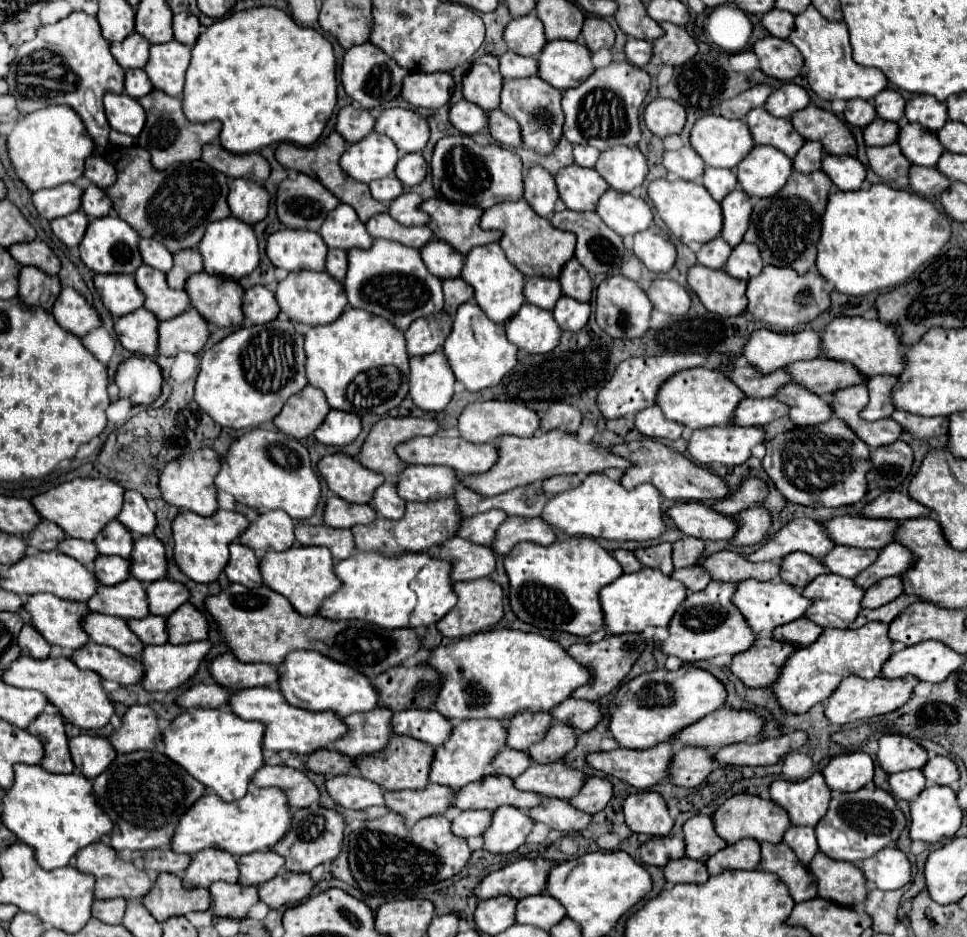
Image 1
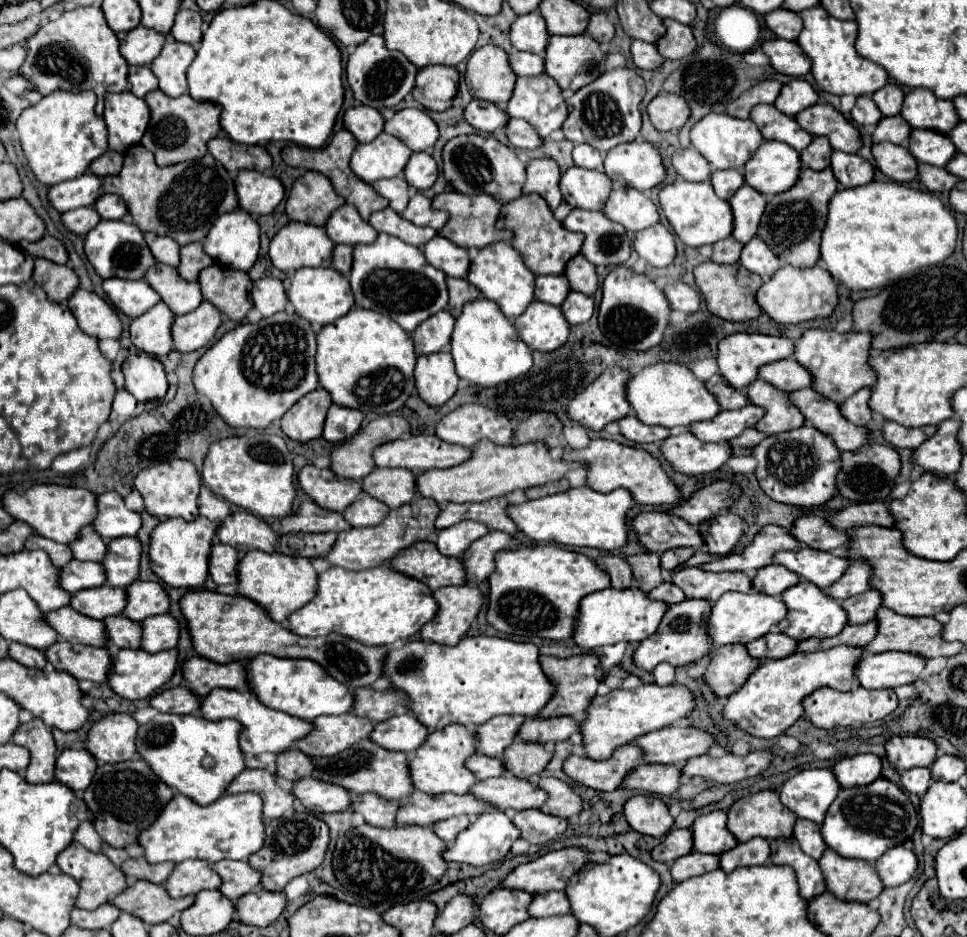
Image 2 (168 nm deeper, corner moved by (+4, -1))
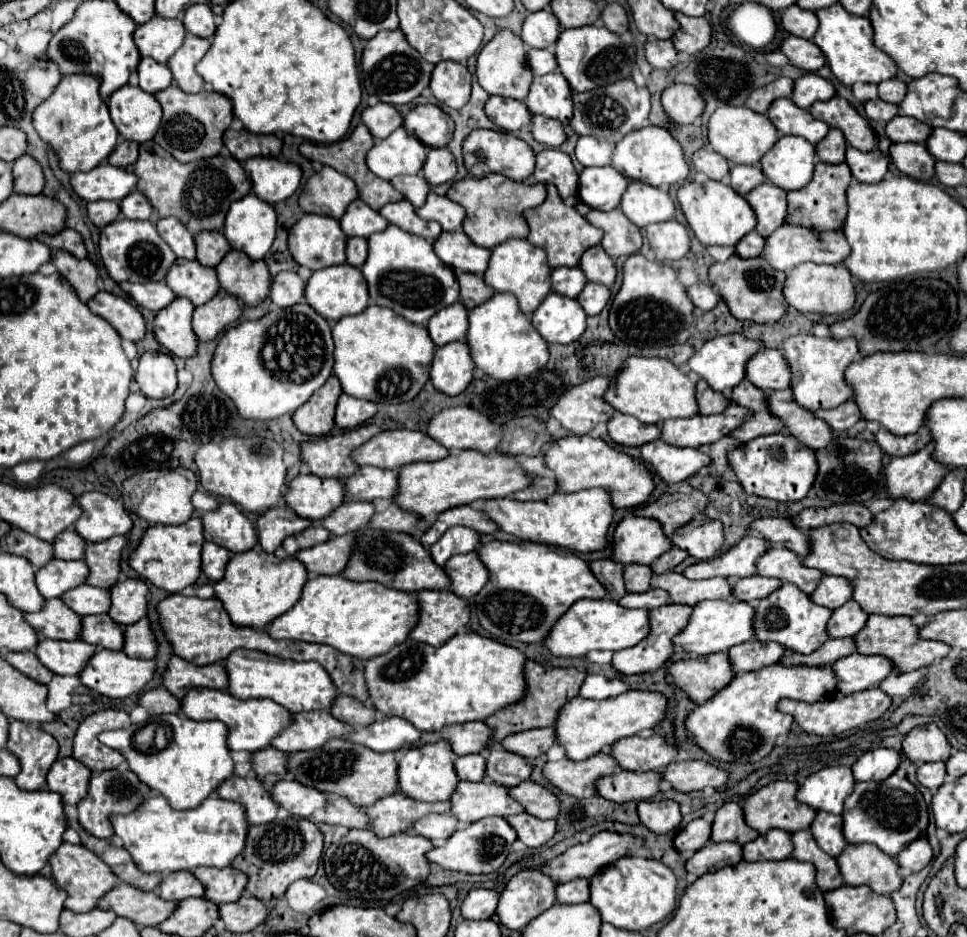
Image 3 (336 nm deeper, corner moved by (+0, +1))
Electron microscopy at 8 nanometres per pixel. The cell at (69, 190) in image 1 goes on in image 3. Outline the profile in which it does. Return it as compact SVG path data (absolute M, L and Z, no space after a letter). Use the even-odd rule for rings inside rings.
M102 162L94 170L72 174L70 184L74 192L88 202L92 200L120 202L126 194L130 194L136 188L138 176L126 172L124 168L116 168L108 162Z

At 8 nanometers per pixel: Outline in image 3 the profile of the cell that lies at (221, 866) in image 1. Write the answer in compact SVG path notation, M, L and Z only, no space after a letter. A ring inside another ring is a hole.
M172 872L166 878L162 878L158 886L158 896L162 900L180 902L190 896L202 896L204 886L192 876L192 872Z

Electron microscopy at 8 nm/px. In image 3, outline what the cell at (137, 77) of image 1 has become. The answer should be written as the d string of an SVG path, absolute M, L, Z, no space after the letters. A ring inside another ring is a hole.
M142 58L138 66L138 76L140 76L140 88L144 92L156 94L172 84L172 72L166 64L154 62L152 58Z

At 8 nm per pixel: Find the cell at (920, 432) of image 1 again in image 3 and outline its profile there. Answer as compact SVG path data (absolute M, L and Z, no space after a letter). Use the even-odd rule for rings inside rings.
M924 426L918 432L908 434L908 436L894 436L884 428L880 428L874 436L876 436L876 442L882 448L882 452L892 456L892 458L914 454L914 452L922 450L930 442L930 434L928 434L928 430Z

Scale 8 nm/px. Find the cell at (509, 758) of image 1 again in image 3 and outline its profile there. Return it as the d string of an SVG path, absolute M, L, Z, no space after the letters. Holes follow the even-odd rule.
M468 754L468 756L458 756L454 760L454 768L460 780L470 780L478 782L484 778L484 756L482 754Z

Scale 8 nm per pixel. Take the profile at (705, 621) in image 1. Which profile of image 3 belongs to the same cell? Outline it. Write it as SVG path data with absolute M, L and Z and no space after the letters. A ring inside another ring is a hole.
M666 604L666 606L660 606L660 608L654 608L648 612L648 618L650 618L650 634L638 642L636 646L628 648L628 650L620 650L620 652L614 652L612 656L612 666L614 670L630 676L630 674L644 674L644 672L652 672L652 670L658 670L666 658L672 656L672 638L686 626L688 618L690 618L690 606L682 606L682 604Z

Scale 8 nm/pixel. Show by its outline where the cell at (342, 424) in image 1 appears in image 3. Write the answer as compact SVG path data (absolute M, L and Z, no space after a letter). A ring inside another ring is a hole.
M342 394L338 398L338 408L336 408L336 426L338 428L356 428L370 420L378 410L376 402L370 400L358 400L348 394Z

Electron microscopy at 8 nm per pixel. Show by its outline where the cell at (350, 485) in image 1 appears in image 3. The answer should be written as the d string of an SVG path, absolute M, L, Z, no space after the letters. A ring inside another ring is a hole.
M302 474L302 476L296 476L288 484L284 492L284 502L286 502L286 508L294 510L300 518L322 520L324 516L328 516L334 508L338 508L344 502L344 484L332 478L318 478L314 474Z

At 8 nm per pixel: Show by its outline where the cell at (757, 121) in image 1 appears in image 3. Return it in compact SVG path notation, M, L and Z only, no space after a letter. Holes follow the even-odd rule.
M778 98L772 102L768 116L774 126L778 126L780 134L802 136L812 144L818 144L830 130L830 126L822 120L816 120L808 114L808 110L798 108L790 98Z

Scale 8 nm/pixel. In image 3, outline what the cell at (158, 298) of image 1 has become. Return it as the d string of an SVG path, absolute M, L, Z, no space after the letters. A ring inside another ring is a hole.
M176 260L166 276L166 284L184 298L190 298L194 306L206 304L220 290L216 268L202 266L196 260Z

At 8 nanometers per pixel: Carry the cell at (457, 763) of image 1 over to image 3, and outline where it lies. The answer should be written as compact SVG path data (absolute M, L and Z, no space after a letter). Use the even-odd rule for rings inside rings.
M448 742L424 744L424 746L408 750L406 754L402 754L398 762L398 792L402 792L404 796L416 802L450 800L450 794L454 792L454 786L458 784L458 776L454 772L454 760L456 760L456 754L452 754ZM402 778L404 778L404 790L402 790Z

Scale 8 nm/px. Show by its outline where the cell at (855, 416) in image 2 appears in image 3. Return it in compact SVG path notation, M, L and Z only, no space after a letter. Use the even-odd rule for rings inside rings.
M852 400L840 404L832 410L818 410L818 412L814 412L814 416L822 418L834 432L842 432L842 430L854 426L856 422L860 422L860 410Z

